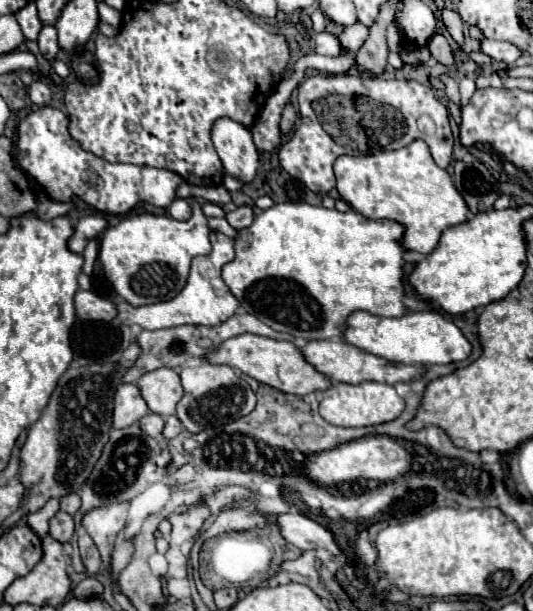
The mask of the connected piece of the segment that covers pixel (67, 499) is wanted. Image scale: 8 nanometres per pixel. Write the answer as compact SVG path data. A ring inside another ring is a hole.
M77 491L61 497L59 503L61 503L61 509L65 509L65 513L69 513L69 515L73 515L81 507L81 499L79 499L79 493Z

